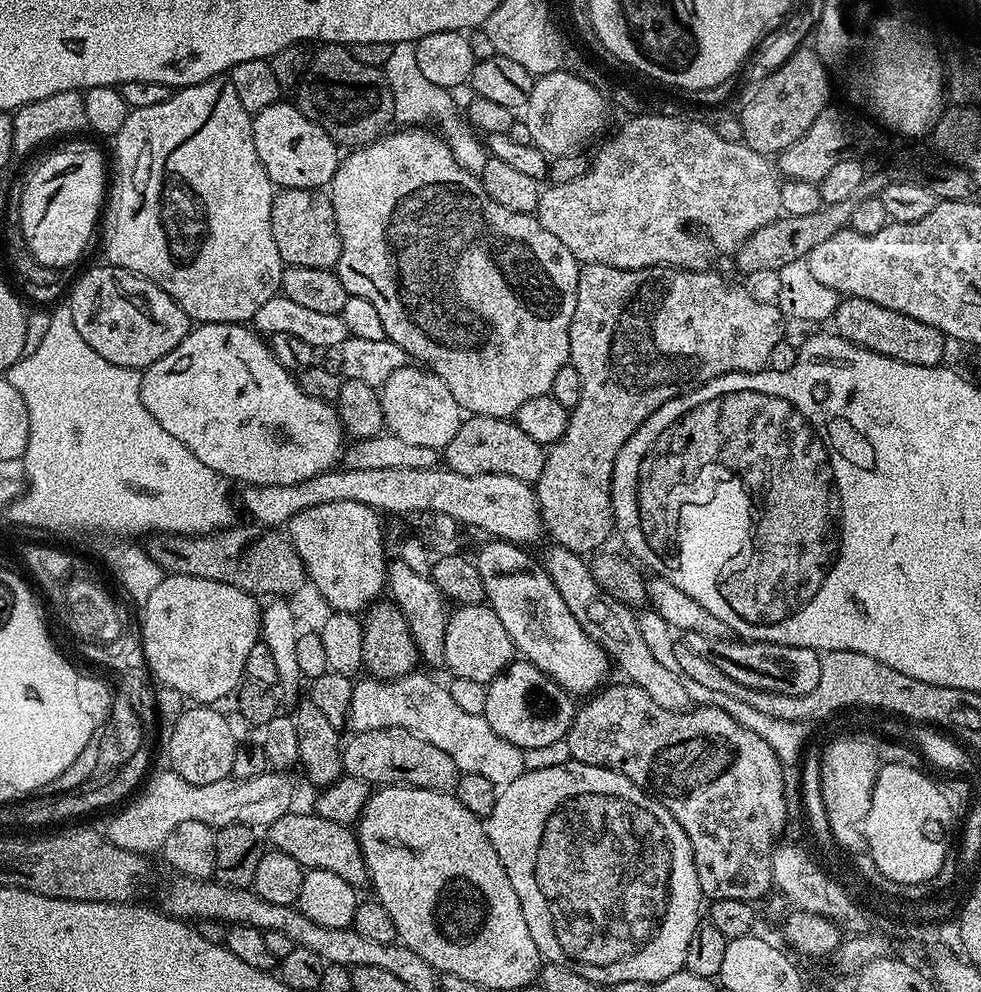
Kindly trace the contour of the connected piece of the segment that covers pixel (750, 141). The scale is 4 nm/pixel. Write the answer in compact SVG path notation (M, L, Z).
M801 46L782 66L769 71L740 112L739 135L743 143L765 154L779 154L786 146L794 146L829 107L828 72L824 67L826 64L819 52Z

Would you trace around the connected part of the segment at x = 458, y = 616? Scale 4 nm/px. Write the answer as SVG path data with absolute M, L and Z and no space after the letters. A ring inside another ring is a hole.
M462 604L448 618L444 635L443 667L452 671L455 678L470 678L470 682L489 685L495 676L500 675L517 655L510 634L506 634L506 626L498 619L498 614L483 604Z

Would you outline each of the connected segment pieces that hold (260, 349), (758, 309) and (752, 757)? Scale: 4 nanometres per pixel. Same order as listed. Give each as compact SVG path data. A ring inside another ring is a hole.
M247 323L196 324L189 331L188 336L182 338L182 342L178 342L178 346L174 346L174 350L170 350L170 354L158 358L158 362L143 369L140 377L140 397L142 406L146 406L146 410L154 416L154 422L158 422L158 426L162 426L162 430L166 430L166 434L178 438L178 442L182 442L186 446L186 450L190 450L190 454L194 454L194 458L198 458L198 462L206 462L206 466L210 466L210 470L214 470L229 481L241 480L241 485L244 486L261 488L262 486L290 486L294 482L306 482L306 478L314 478L323 472L331 472L333 468L337 467L341 463L342 453L346 448L346 443L344 444L346 433L343 425L340 424L336 408L327 400L319 400L306 394L302 390L299 379L279 364L278 358L269 347L269 341L256 328Z
M584 264L580 269L578 278L578 302L574 306L574 318L570 322L570 362L574 370L578 370L578 378L582 378L582 398L571 408L568 413L568 425L558 443L547 449L542 466L542 474L534 482L536 505L540 508L540 522L546 529L553 545L565 548L571 552L592 554L603 549L608 539L613 539L616 519L612 513L612 475L614 462L624 443L666 402L700 388L719 376L731 372L758 372L768 368L768 359L773 347L782 339L780 323L782 317L775 303L755 301L748 296L743 286L731 288L718 273L713 270L689 270L686 268L615 268L605 264Z
M619 683L601 687L584 702L589 704L581 703L577 707L566 737L572 760L577 764L609 768L630 778L630 782L645 789L649 796L670 810L686 838L690 838L700 890L709 901L738 898L760 902L774 888L772 849L777 843L776 831L783 826L786 813L781 796L785 771L778 762L778 754L766 746L747 723L739 724L720 708L696 706L686 712L662 710L637 684Z

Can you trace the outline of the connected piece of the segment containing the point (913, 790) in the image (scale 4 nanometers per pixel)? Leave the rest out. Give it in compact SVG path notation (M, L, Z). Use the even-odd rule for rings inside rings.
M898 764L881 767L870 814L862 829L868 839L866 852L870 860L886 880L897 886L918 885L926 876L932 876L932 872L937 873L936 868L950 856L950 812L942 799L944 789L925 772Z

